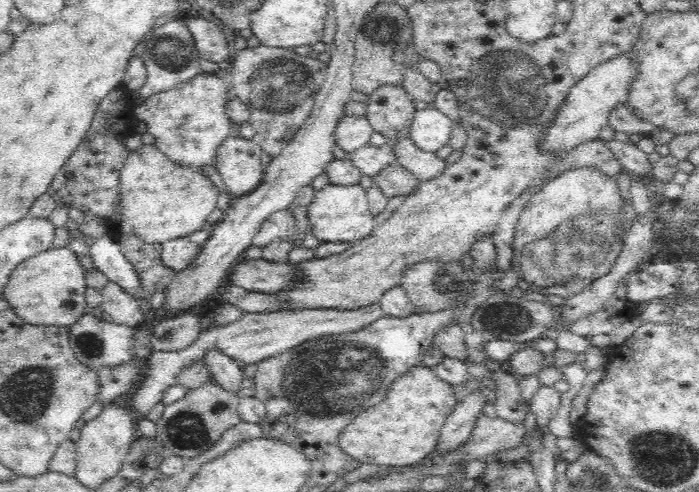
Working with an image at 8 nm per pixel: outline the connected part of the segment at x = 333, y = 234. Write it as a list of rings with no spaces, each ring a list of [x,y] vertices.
[[[360,185],[328,187],[318,190],[307,208],[308,225],[314,238],[321,242],[358,241],[372,232],[376,222],[368,213],[366,190]]]

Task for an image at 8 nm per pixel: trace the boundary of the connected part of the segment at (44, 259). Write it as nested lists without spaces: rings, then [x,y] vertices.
[[[52,247],[16,265],[8,276],[1,298],[26,322],[70,326],[87,310],[84,288],[86,281],[76,254],[66,247]]]

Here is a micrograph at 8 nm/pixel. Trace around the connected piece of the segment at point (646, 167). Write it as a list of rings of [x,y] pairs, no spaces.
[[[614,138],[608,141],[600,141],[616,158],[616,162],[620,163],[622,170],[628,171],[629,174],[642,176],[652,171],[651,161],[653,158],[638,149],[636,144],[629,143],[627,140],[621,142]]]

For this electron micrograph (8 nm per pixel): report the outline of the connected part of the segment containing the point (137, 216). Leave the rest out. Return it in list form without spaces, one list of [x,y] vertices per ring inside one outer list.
[[[142,145],[129,152],[120,168],[116,202],[108,214],[107,234],[138,237],[140,241],[161,245],[207,227],[207,219],[216,206],[218,189],[196,169],[180,168],[153,145]]]

